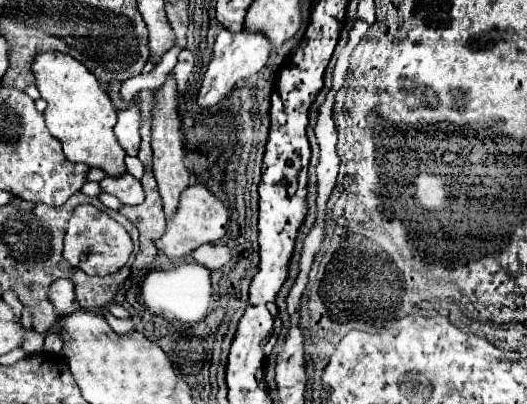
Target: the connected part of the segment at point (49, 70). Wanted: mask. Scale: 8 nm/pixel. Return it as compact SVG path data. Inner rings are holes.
M58 52L38 54L34 58L32 72L36 76L40 96L48 102L44 110L48 132L60 140L64 156L72 162L82 162L90 168L100 168L108 176L126 174L126 152L114 136L116 110L112 106L112 100L100 88L96 76L72 56L64 56Z

